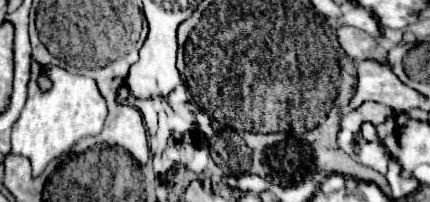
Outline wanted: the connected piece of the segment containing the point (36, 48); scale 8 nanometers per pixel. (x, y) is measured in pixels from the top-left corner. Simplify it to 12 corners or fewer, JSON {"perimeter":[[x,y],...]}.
{"perimeter":[[34,24],[30,28],[32,56],[42,66],[54,64],[54,56],[40,42]]}

